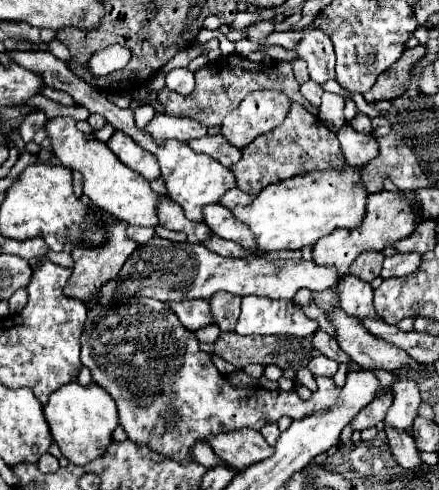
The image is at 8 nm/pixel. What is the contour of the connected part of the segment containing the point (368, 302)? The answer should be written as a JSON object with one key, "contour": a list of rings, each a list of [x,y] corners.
{"contour":[[[346,275],[342,277],[342,281],[336,287],[336,293],[340,295],[340,307],[350,313],[352,317],[358,319],[366,319],[366,317],[374,317],[378,319],[376,311],[374,311],[374,289],[370,283],[354,277],[354,275]]]}

